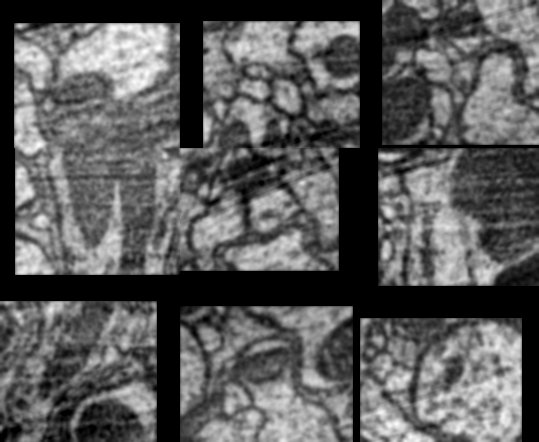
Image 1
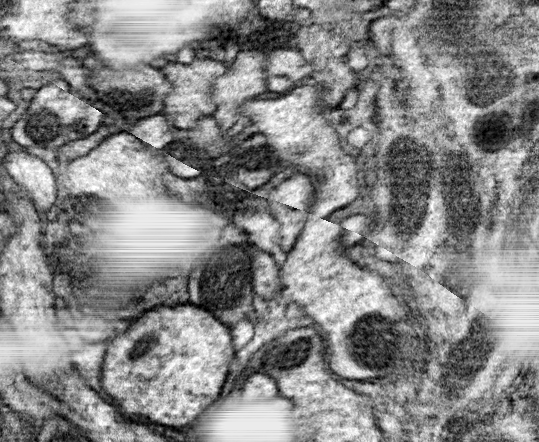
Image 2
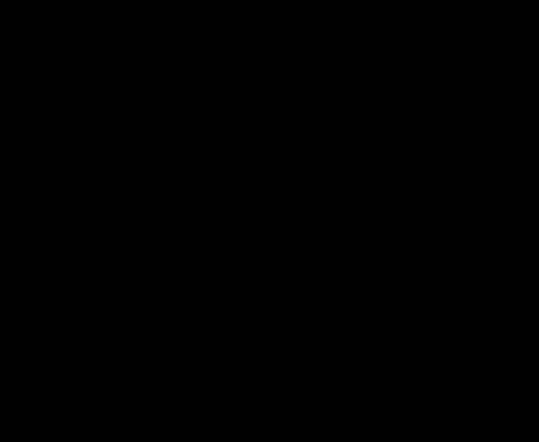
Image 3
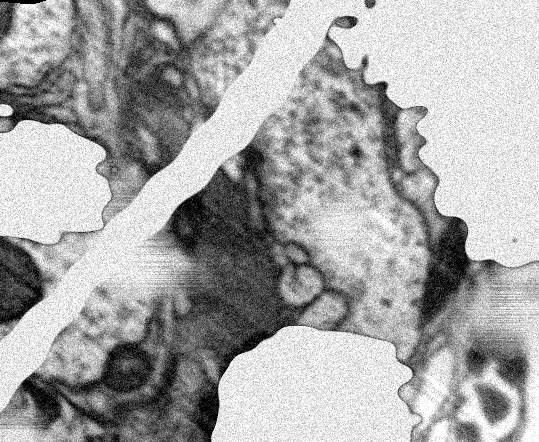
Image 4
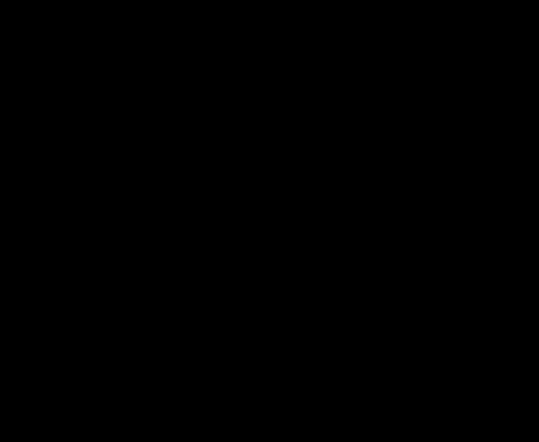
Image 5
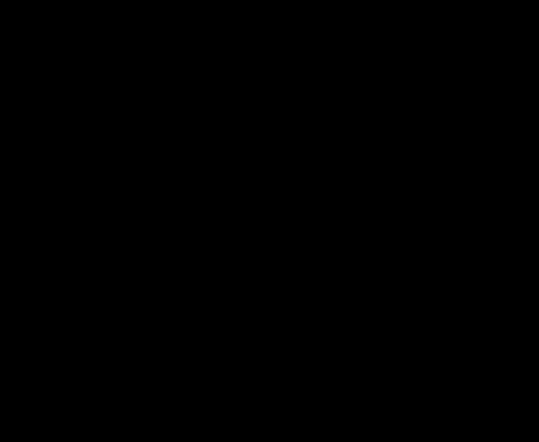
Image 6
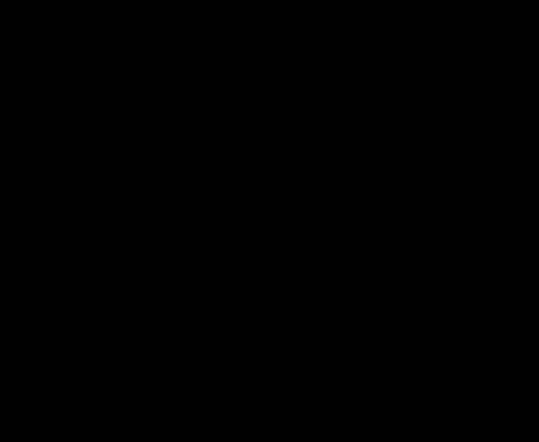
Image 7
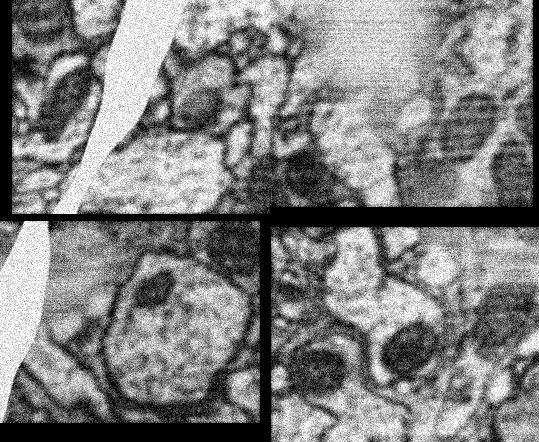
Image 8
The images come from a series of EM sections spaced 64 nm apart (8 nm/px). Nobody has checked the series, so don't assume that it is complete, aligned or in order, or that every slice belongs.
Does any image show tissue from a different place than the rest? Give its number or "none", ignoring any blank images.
4

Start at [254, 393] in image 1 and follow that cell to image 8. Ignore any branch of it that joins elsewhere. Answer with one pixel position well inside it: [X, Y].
[327, 372]

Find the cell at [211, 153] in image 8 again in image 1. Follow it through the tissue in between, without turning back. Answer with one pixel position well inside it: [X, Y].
[128, 55]

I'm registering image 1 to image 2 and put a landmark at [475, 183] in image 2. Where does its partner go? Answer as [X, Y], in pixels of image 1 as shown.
[159, 186]

